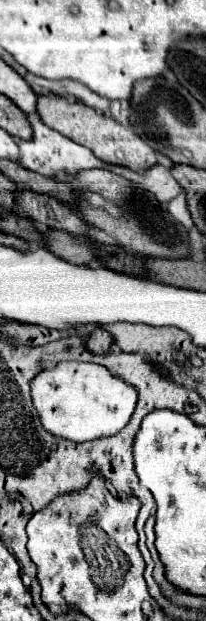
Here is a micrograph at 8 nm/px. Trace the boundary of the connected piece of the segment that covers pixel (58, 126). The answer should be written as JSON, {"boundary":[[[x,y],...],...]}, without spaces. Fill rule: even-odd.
{"boundary":[[[40,94],[38,96],[38,114],[44,124],[48,124],[52,130],[72,138],[74,142],[90,148],[100,160],[108,164],[120,164],[128,166],[132,170],[146,170],[152,164],[156,164],[154,150],[142,142],[128,126],[116,122],[114,118],[100,114],[96,110],[90,110],[90,106],[84,106],[80,100],[68,100],[66,96],[58,94]]]}

